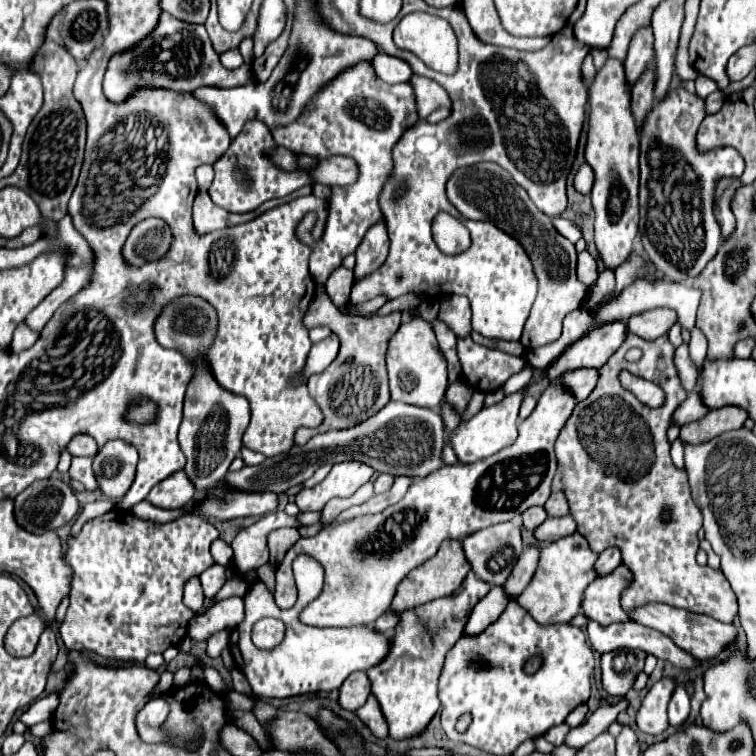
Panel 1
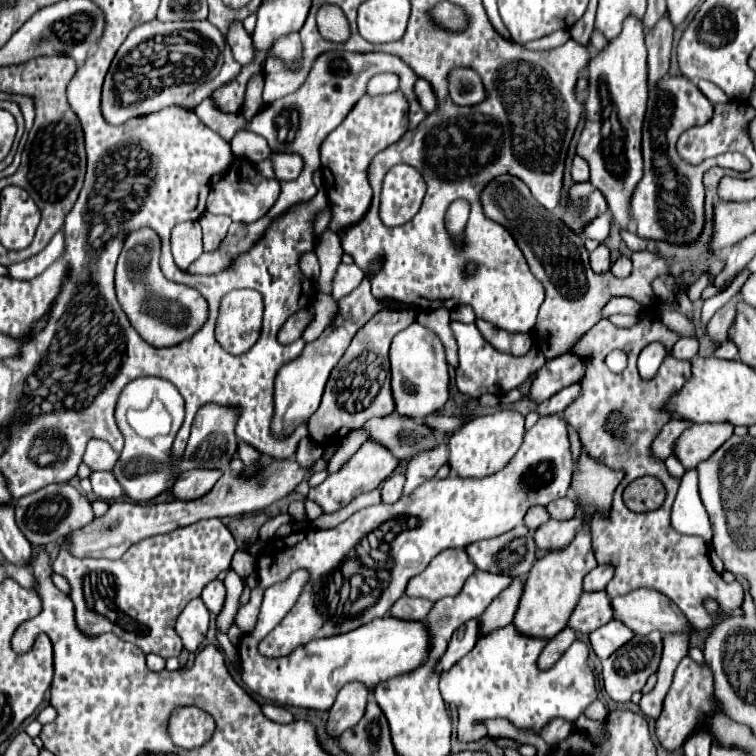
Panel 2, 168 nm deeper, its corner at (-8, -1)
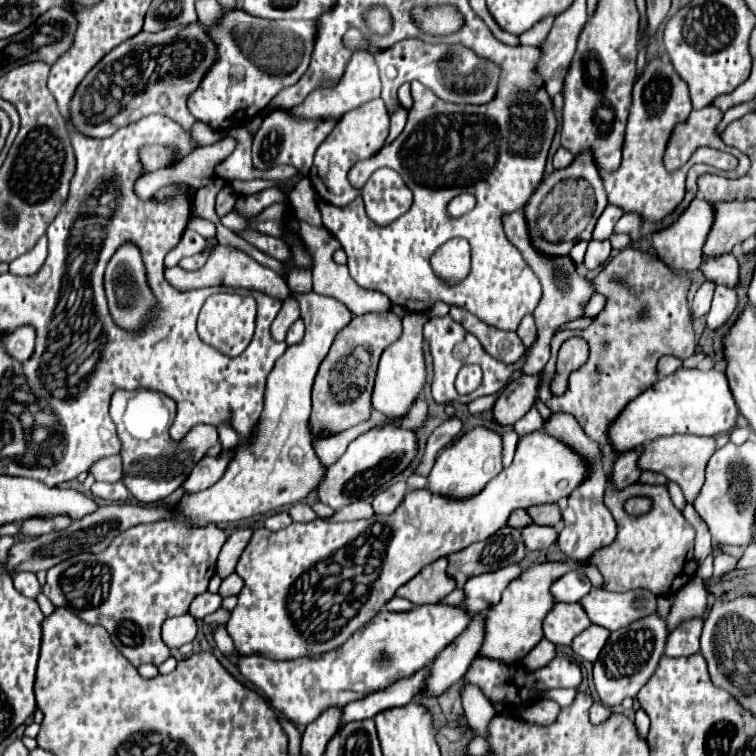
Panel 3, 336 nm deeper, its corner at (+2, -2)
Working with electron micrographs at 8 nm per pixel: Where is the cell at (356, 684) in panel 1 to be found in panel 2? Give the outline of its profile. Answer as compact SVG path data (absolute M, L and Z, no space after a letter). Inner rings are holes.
M350 682L348 686L344 686L336 696L334 706L330 708L330 716L326 722L328 736L338 738L342 736L344 730L358 724L360 718L364 716L366 702L368 702L368 690L364 690L360 682Z

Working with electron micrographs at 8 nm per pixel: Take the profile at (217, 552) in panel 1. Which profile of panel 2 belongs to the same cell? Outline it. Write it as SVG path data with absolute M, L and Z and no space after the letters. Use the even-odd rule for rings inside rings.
M238 550L238 552L234 554L234 558L232 558L232 568L234 568L242 578L248 578L248 576L254 572L254 562L256 562L256 560L252 558L252 554Z

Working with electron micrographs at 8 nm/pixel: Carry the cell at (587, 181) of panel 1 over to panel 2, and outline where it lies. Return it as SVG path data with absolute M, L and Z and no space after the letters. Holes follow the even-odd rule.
M574 156L574 160L572 160L572 180L574 182L586 182L588 180L588 164L580 156Z

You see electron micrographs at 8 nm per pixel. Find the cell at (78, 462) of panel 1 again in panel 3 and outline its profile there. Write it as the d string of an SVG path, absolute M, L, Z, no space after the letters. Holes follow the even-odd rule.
M96 481L90 491L94 497L106 499L106 501L126 501L130 497L130 493L126 491L122 481L118 481L118 483L98 483Z

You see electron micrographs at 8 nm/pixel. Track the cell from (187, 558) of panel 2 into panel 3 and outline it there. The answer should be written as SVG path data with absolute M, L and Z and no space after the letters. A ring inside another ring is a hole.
M184 515L170 517L164 521L156 521L150 525L136 525L124 533L120 533L112 545L100 555L74 555L48 569L48 581L44 585L46 597L54 603L54 607L64 607L72 611L78 619L100 625L110 633L116 649L134 665L152 663L160 665L170 657L170 649L160 637L160 627L168 617L188 613L188 605L192 599L208 589L210 577L216 573L216 559L226 543L226 533L212 523L196 525L192 519Z

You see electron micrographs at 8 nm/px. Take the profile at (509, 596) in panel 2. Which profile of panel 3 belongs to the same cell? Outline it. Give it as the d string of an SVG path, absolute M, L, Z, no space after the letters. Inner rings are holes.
M484 613L472 615L470 627L466 627L466 631L458 639L454 639L454 643L450 643L450 647L446 647L442 655L438 655L438 659L432 663L432 675L428 677L424 697L438 697L444 689L456 685L458 679L466 673L474 657L480 653L486 629L484 619Z

